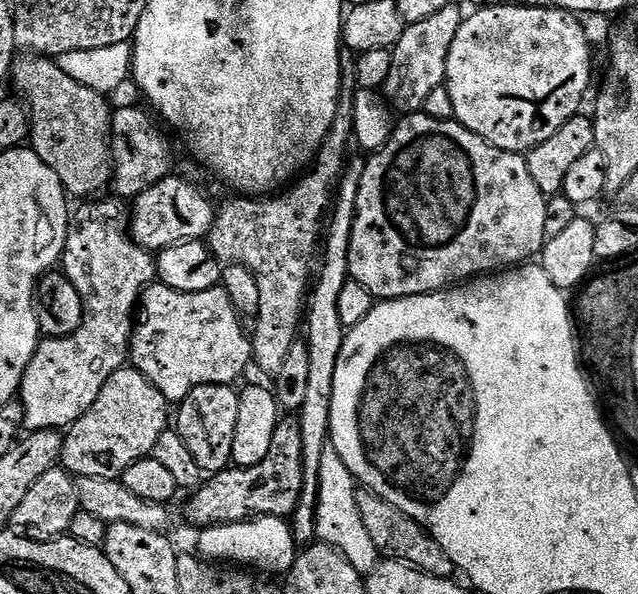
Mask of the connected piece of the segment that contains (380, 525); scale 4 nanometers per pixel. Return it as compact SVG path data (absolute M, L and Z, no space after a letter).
M368 491L358 492L357 506L359 515L363 515L363 523L367 526L367 532L370 533L382 558L390 561L404 561L406 565L411 565L414 569L423 571L427 575L447 578L454 576L453 564L451 559L447 559L443 547L439 547L439 543L435 543L435 539L430 535L428 529L415 523L415 519L403 515L403 511L399 511L399 507L391 507L391 503L387 503L379 495Z

